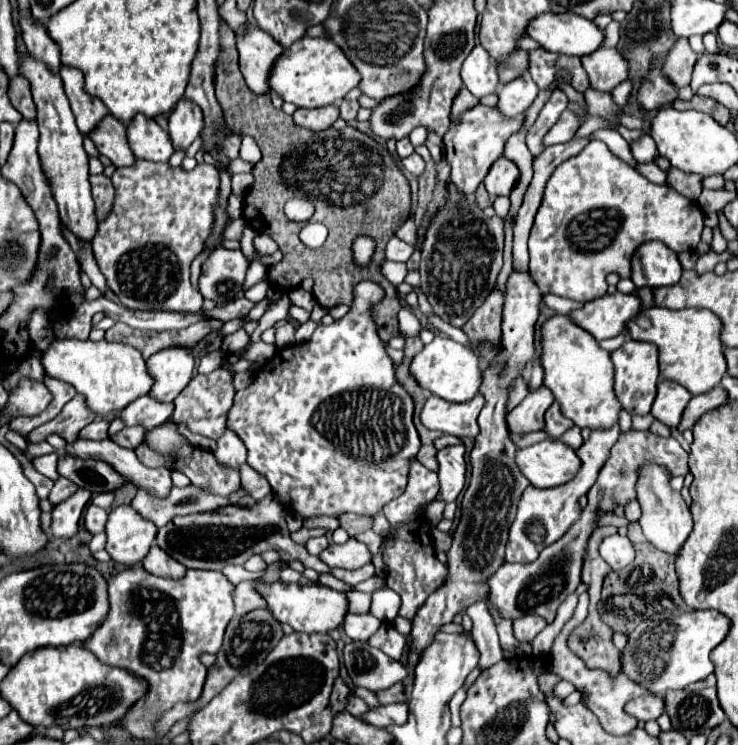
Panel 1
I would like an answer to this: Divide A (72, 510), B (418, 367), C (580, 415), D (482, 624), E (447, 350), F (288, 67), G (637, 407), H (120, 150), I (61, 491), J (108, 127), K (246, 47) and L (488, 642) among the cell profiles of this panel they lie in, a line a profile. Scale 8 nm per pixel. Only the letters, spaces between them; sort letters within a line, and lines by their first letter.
A
B E
C
D L
F
G
H J
I
K

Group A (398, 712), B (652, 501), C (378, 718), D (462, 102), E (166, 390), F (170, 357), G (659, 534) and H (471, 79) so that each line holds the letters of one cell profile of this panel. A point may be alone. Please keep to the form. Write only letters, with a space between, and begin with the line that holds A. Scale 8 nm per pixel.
A C
B G
D
E F
H

